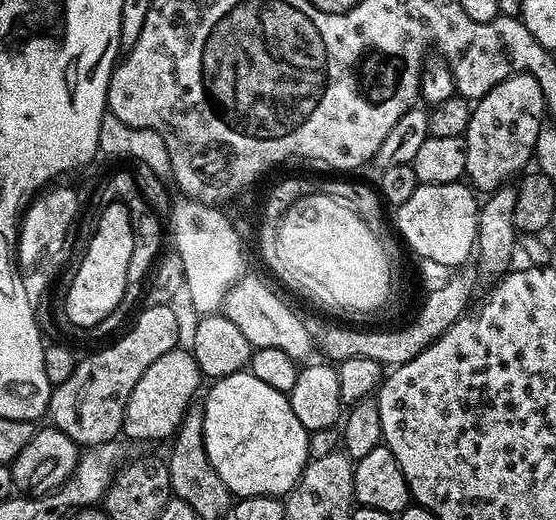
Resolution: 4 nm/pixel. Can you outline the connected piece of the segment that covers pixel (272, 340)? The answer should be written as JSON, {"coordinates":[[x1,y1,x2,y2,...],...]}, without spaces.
{"coordinates":[[240,277,235,287,231,287,231,291,226,295,220,312,224,313,227,319,231,319,231,323,235,323,235,327,239,327,243,335,247,335,254,349,279,347,298,363,308,362,312,358,309,356,313,349,315,353,315,337,314,334,313,337,309,334,304,319,261,277]]}

